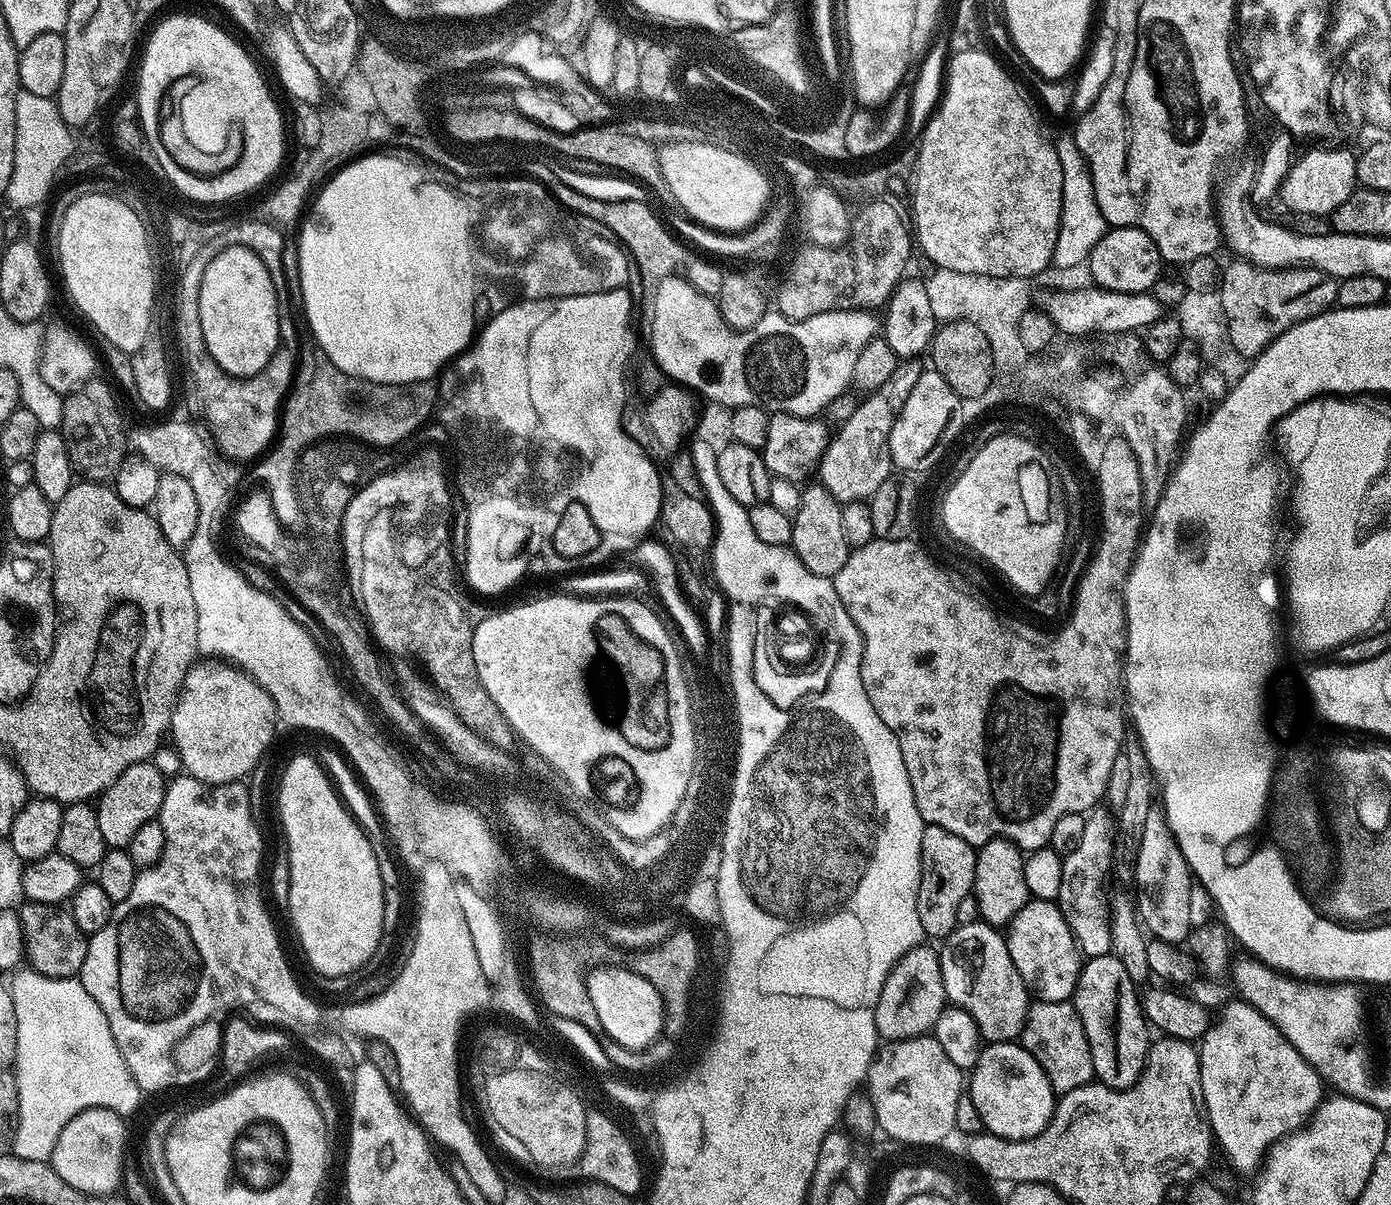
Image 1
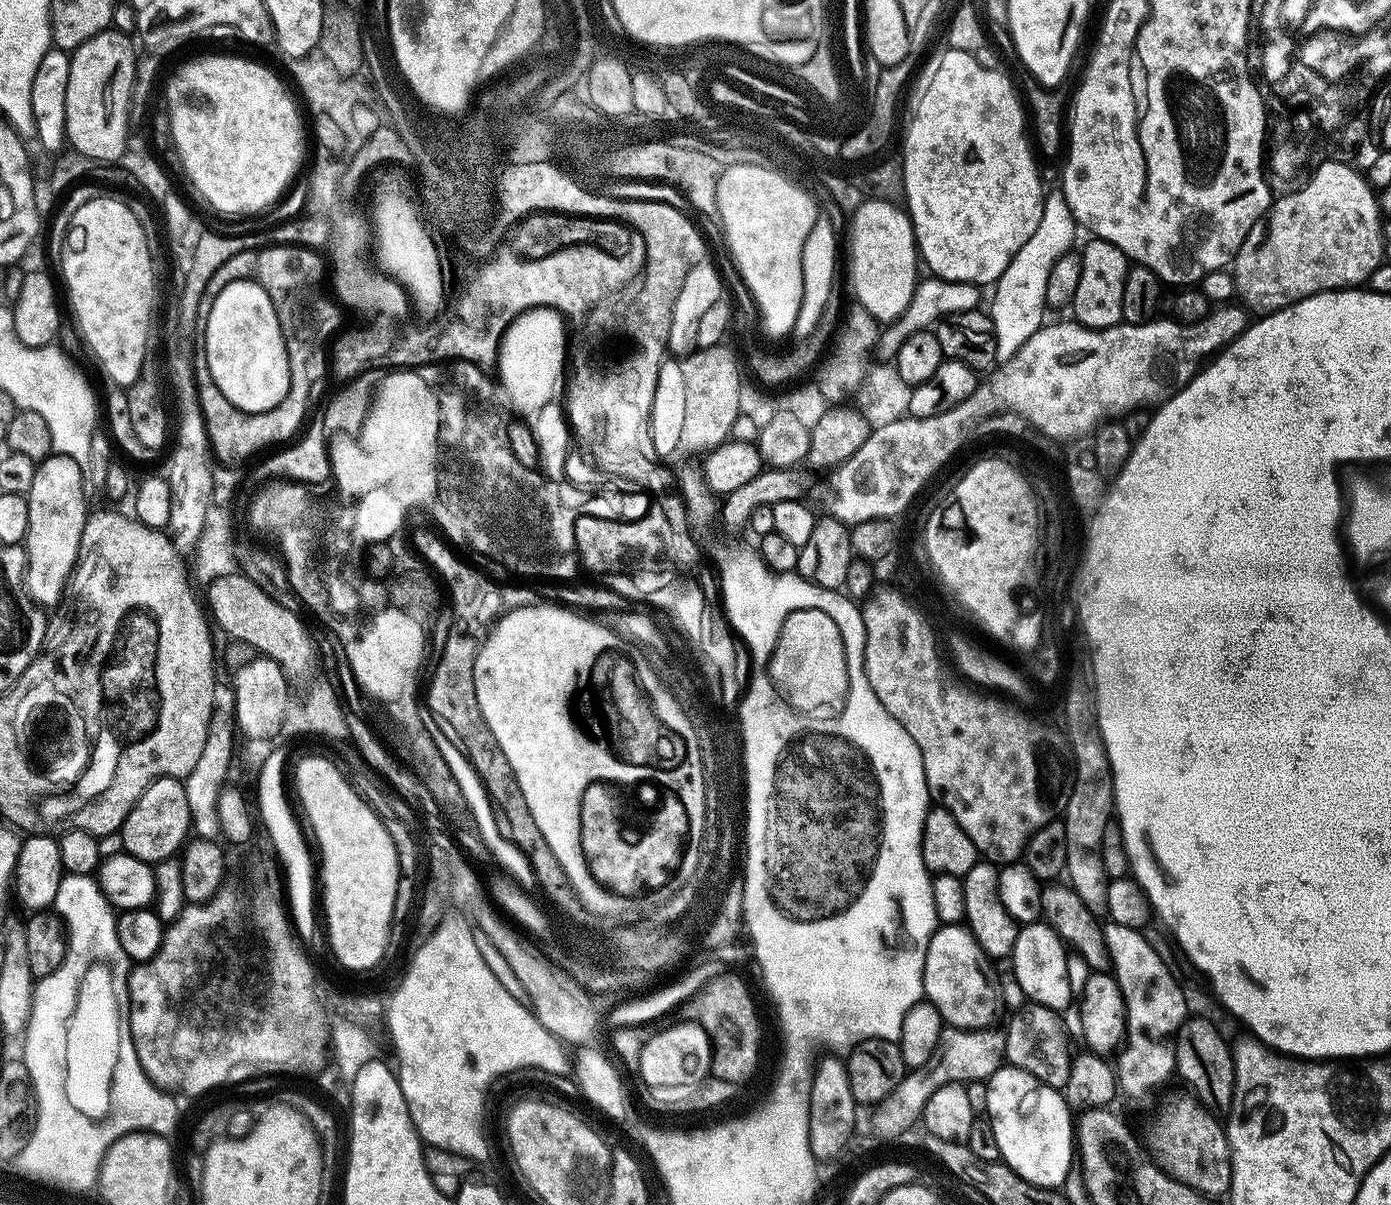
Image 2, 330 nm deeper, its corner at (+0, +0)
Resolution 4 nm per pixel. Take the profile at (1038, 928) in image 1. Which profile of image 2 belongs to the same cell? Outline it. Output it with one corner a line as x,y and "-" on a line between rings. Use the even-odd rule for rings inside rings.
1037,922
1025,924
1020,928
1010,963
1012,972
1016,975
1017,986
1028,995
1027,999
1031,1003
1057,1010
1064,1010
1068,1003
1073,1003
1074,995
1070,990
1070,982
1067,981
1069,953
1069,949
1051,923

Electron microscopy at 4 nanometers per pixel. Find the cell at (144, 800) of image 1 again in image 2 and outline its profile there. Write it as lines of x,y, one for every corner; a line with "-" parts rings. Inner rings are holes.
159,776
134,802
130,814
126,814
124,825
120,827
118,839
121,840
123,851
128,855
138,858
142,862
153,866
162,860
171,860
183,849
190,836
192,826
192,815
190,814
190,802
186,802
186,790
184,789
184,780
174,776

